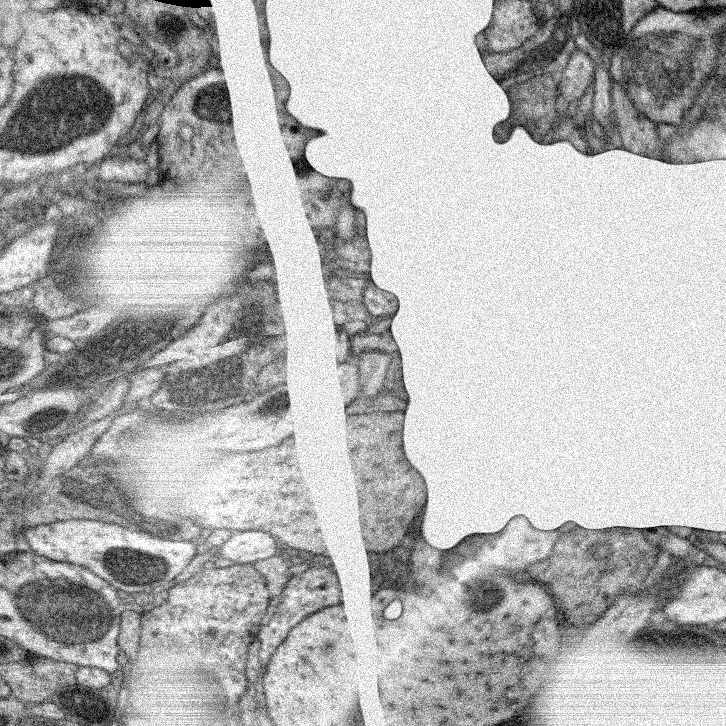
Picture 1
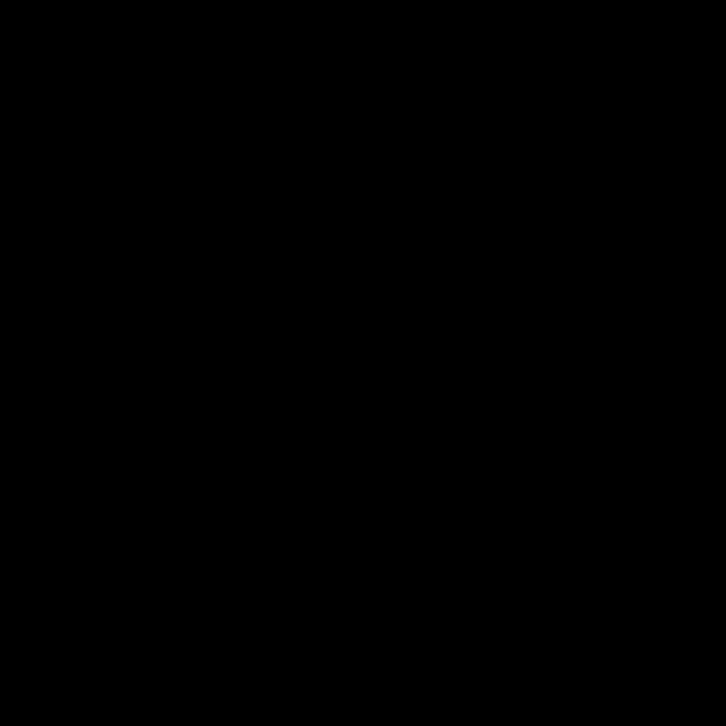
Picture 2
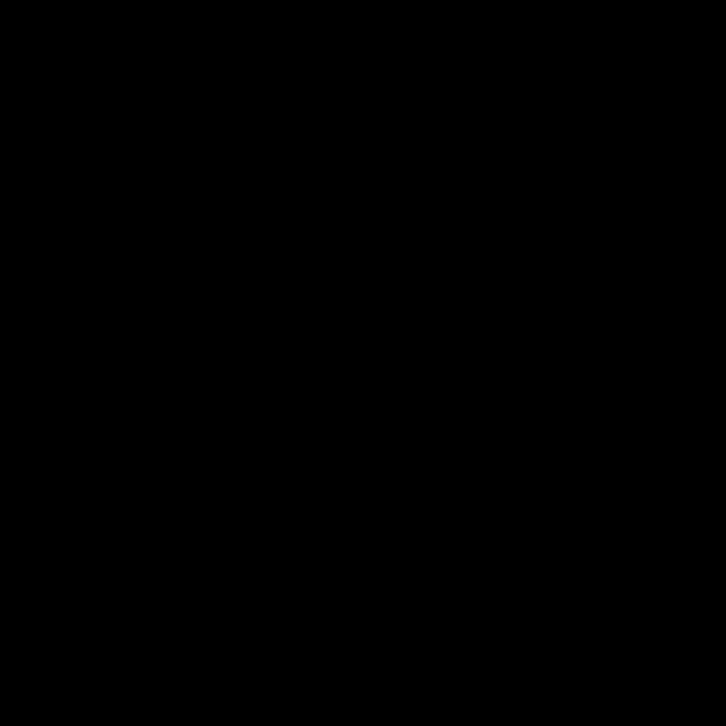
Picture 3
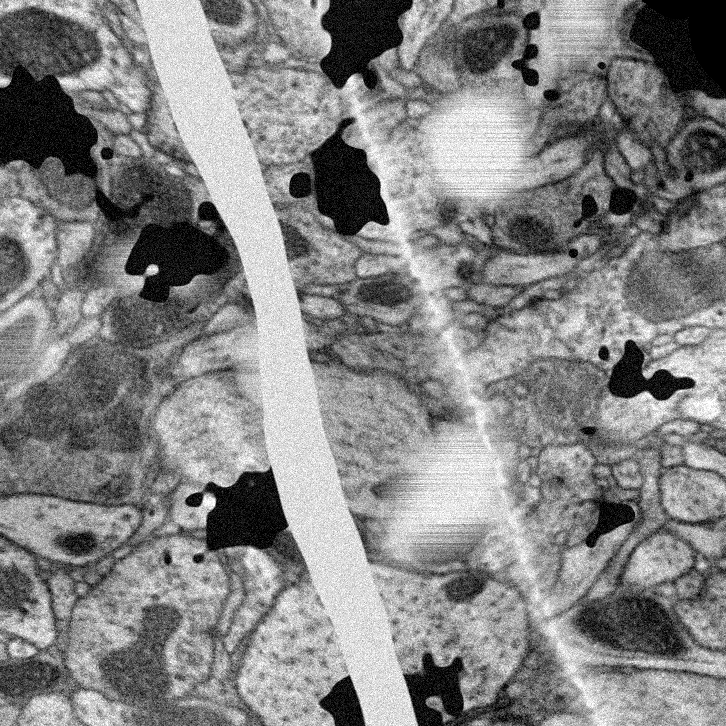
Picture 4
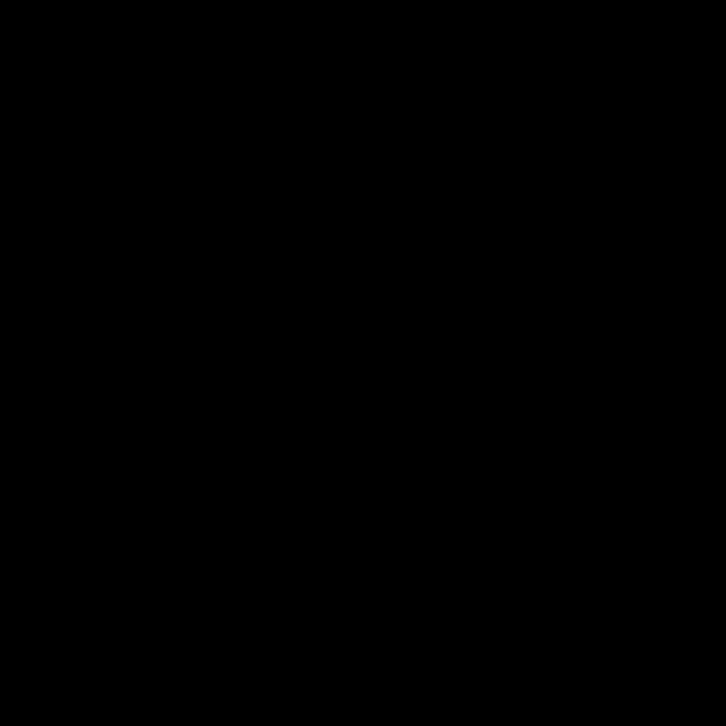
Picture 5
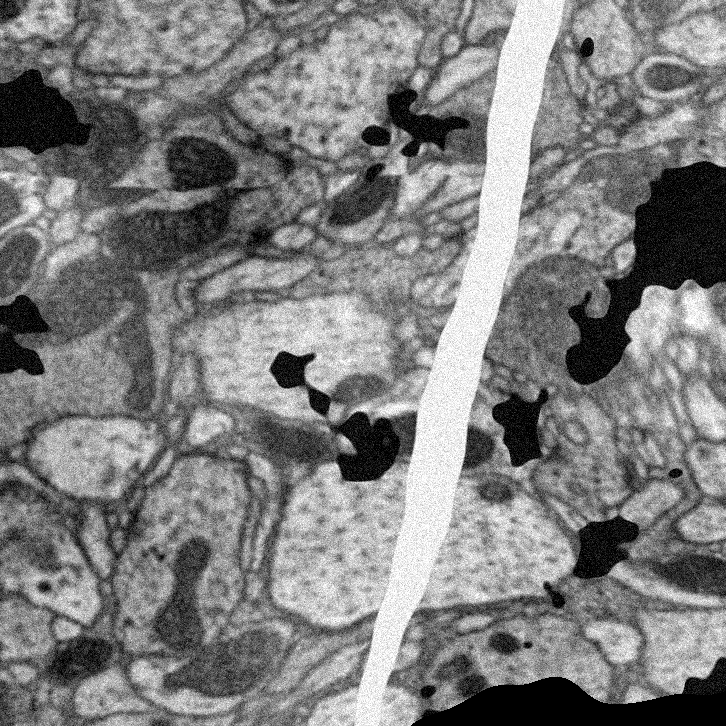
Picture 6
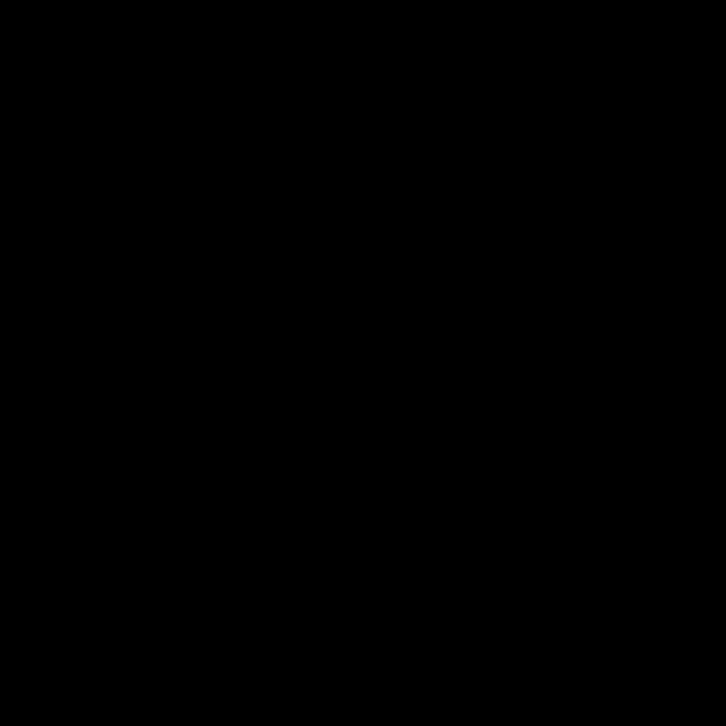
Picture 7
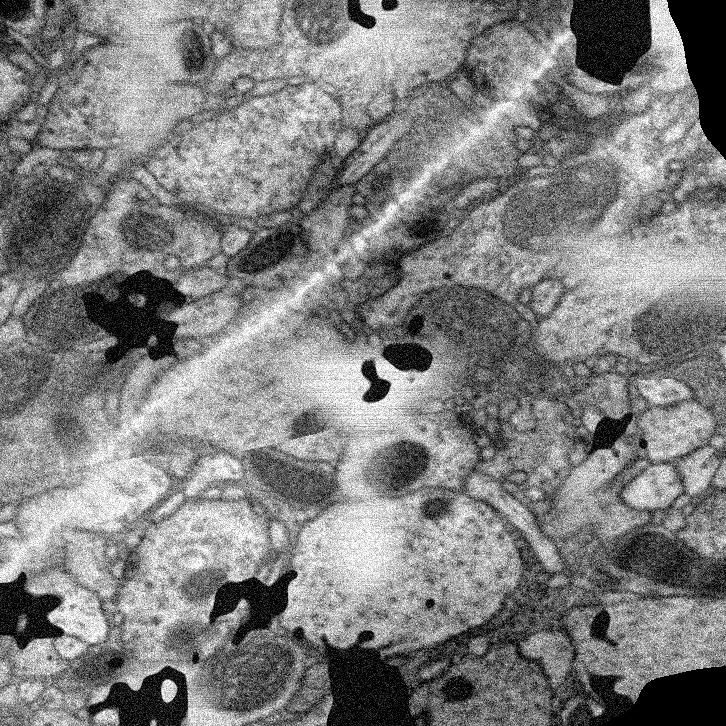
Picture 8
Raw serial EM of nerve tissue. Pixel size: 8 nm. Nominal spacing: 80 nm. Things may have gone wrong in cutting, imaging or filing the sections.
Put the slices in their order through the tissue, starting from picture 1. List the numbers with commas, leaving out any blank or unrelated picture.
1, 4, 6, 8

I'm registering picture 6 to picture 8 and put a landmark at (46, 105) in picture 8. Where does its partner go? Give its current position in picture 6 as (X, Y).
(92, 29)

